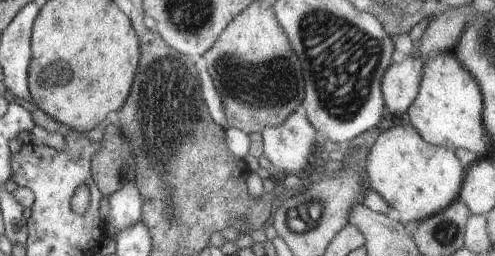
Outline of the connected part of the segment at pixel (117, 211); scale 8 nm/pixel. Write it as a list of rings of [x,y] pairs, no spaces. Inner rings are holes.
[[[130,181],[109,196],[109,227],[114,226],[118,232],[141,220],[143,211],[142,195],[135,181]]]

